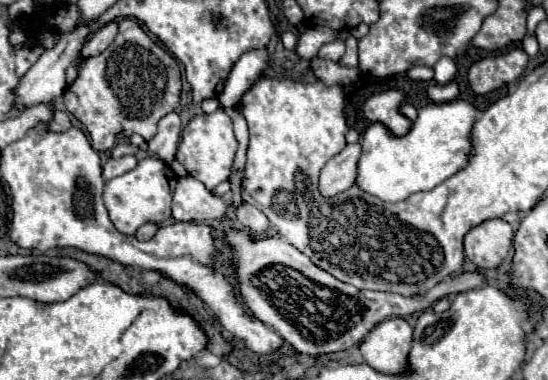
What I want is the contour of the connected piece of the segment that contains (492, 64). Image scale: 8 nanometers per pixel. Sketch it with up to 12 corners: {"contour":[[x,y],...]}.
{"contour":[[522,49],[476,61],[468,83],[476,95],[516,81],[528,65]]}

